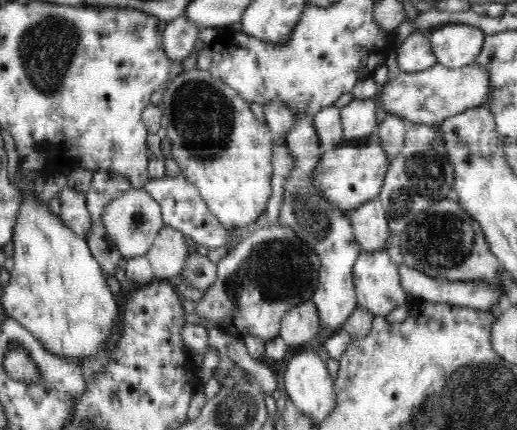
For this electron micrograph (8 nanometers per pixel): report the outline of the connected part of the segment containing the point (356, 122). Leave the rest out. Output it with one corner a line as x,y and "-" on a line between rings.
353,99
340,108
344,138
366,137
376,129
376,104
374,99

